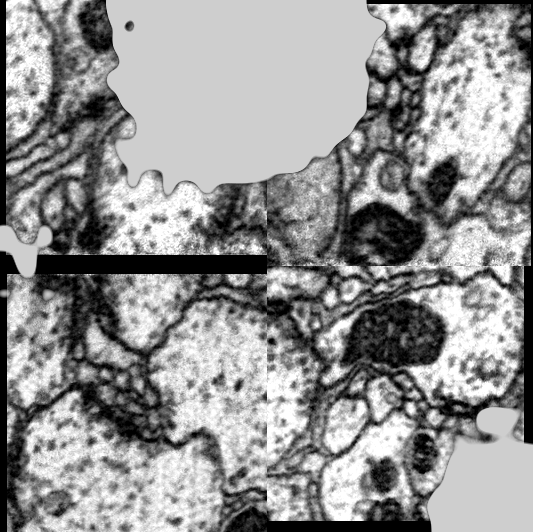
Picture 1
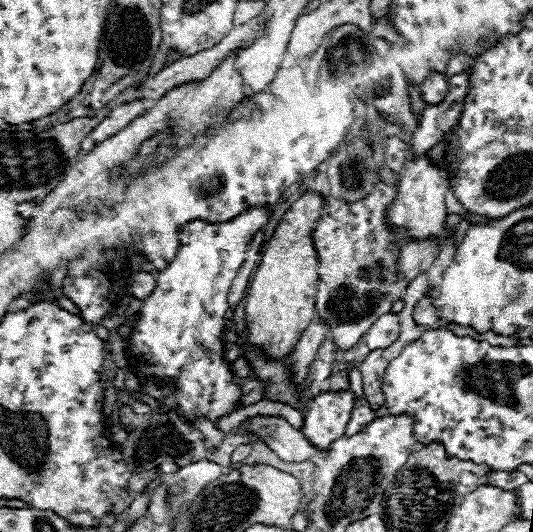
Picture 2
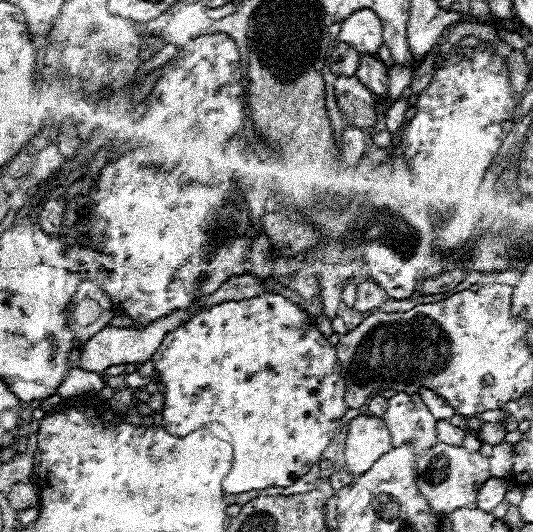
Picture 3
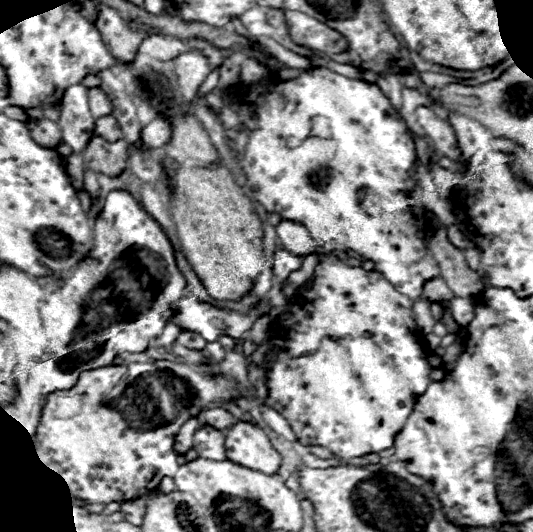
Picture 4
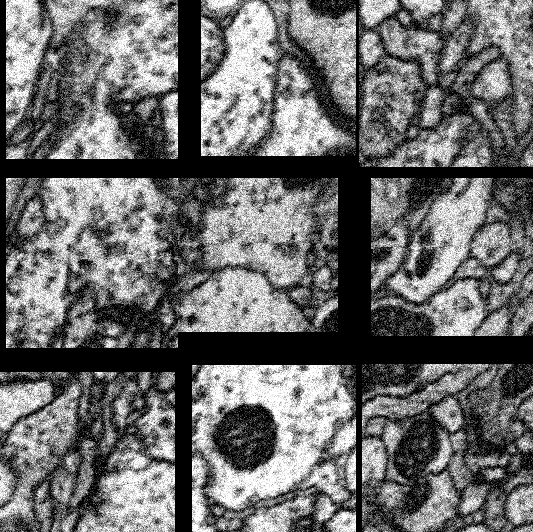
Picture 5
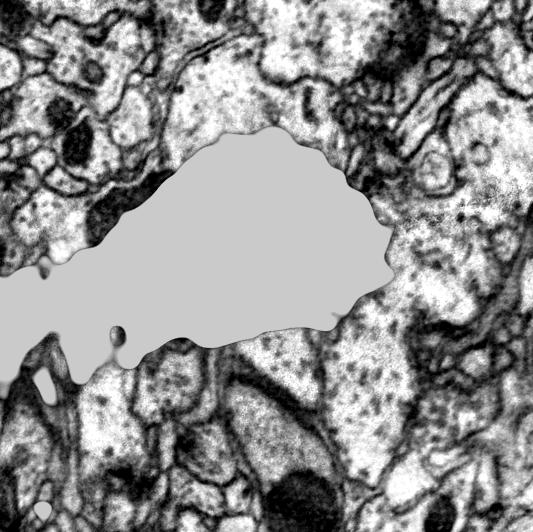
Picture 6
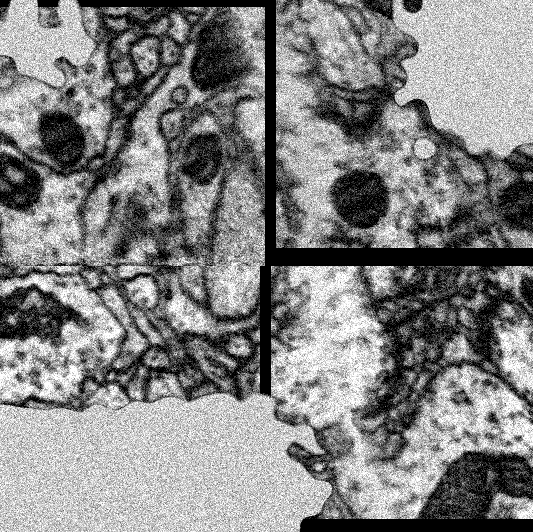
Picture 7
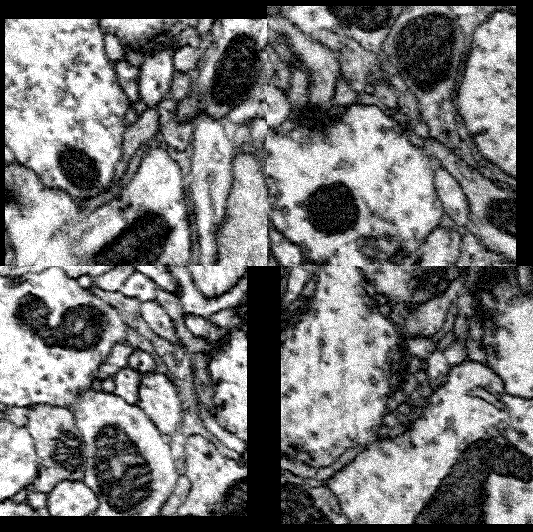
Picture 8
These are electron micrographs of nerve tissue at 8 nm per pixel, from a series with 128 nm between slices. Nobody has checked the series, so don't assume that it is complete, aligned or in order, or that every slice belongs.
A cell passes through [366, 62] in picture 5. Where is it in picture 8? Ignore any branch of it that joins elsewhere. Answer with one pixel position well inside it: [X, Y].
[186, 59]

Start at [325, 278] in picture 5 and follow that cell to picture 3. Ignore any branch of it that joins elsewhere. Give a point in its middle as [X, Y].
[369, 295]

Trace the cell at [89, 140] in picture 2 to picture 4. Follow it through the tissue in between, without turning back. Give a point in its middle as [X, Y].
[441, 132]

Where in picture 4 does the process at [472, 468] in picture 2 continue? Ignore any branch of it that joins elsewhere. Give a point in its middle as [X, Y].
[173, 521]

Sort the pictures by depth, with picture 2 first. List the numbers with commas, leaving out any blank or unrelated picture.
2, 7, 8, 4, 1, 3, 6, 5

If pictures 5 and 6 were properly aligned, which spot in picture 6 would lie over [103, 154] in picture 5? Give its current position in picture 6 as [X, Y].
[456, 305]

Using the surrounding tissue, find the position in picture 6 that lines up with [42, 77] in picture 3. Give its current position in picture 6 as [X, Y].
[525, 384]

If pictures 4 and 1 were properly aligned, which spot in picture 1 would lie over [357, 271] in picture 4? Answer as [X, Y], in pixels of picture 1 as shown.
[191, 314]

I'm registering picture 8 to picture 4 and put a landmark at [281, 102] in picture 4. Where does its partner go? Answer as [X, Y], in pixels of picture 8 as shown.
[327, 128]

